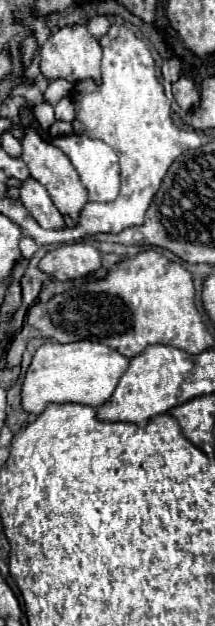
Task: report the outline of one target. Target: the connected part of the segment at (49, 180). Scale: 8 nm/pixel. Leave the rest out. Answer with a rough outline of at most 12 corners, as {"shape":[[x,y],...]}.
{"shape":[[24,128],[22,160],[62,214],[88,202],[60,148]]}

